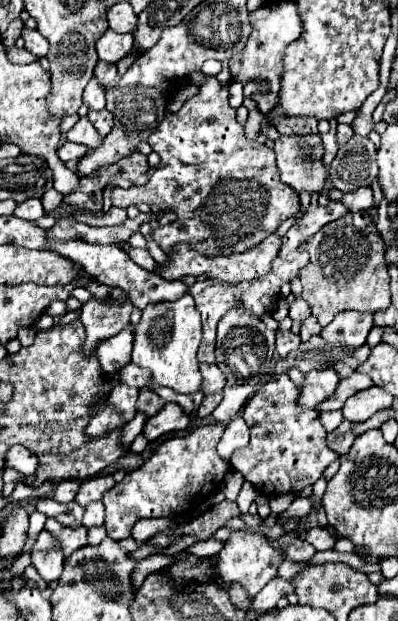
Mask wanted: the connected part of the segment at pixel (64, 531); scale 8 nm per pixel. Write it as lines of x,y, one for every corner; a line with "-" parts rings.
47,518
45,530
59,538
65,556
69,556
69,554
73,554
75,550
87,546
87,528
85,528
85,526
81,526
79,530
73,530
73,528
69,528
69,526
57,524
57,520
53,520
53,518

